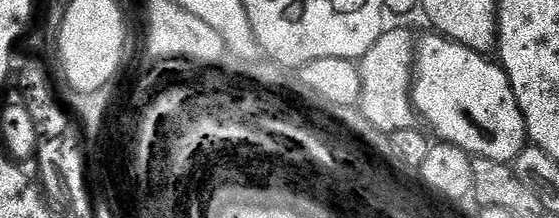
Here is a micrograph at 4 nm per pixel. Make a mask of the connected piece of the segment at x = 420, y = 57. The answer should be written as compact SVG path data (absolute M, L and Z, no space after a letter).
M429 34L415 44L413 61L413 110L422 121L429 123L428 131L438 141L459 146L470 157L482 156L495 162L509 164L527 146L525 119L515 102L511 82L500 63L486 58L482 53L471 50L453 40L447 40L440 34Z

